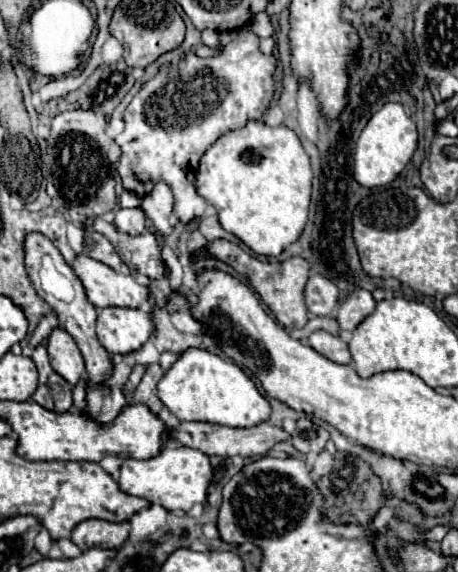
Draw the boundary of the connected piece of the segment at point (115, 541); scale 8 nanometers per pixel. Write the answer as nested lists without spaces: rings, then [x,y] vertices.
[[[87,519],[73,529],[71,541],[83,551],[87,551],[91,547],[117,549],[127,541],[129,531],[131,531],[129,521],[111,523],[111,521],[103,521],[103,519]]]

